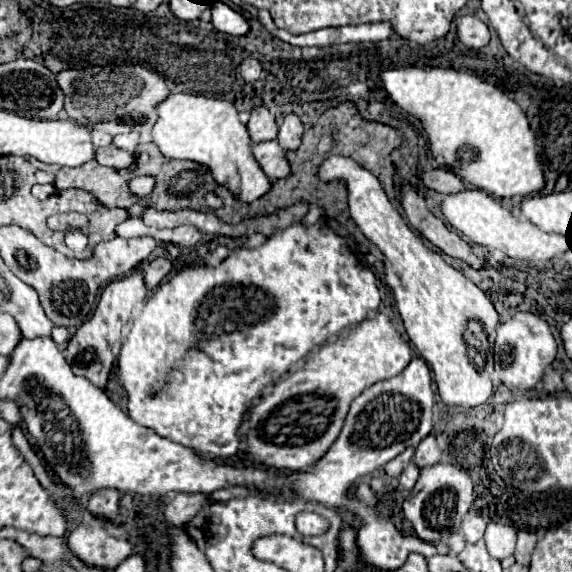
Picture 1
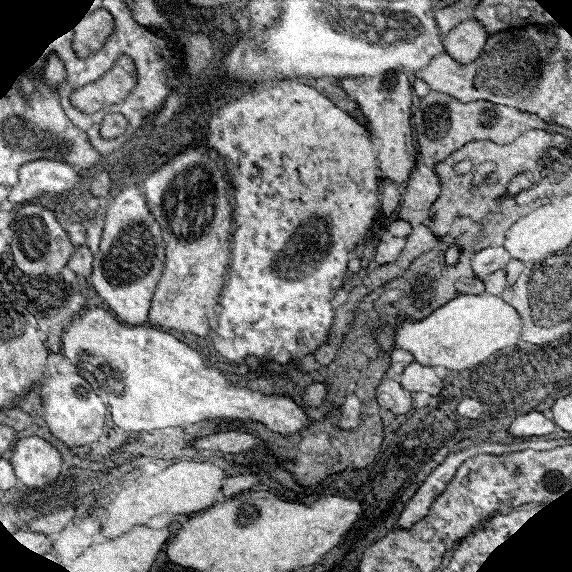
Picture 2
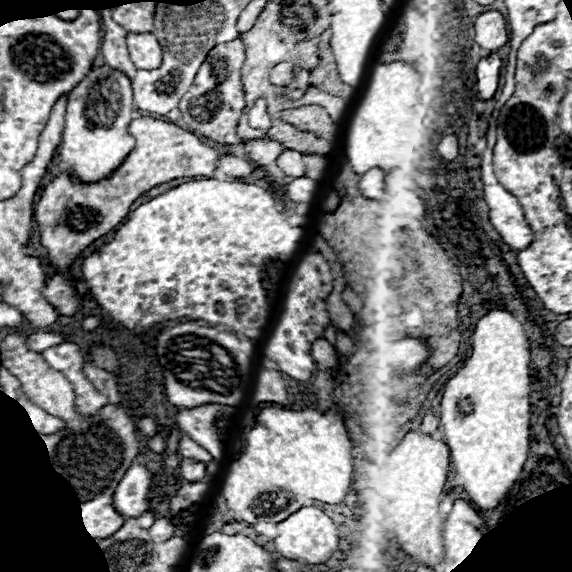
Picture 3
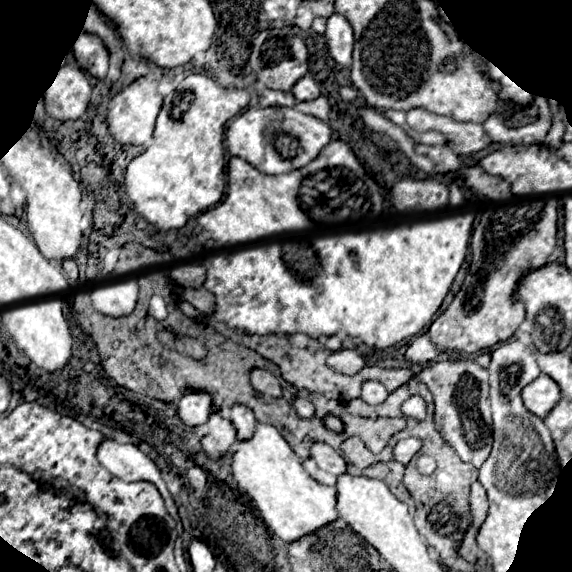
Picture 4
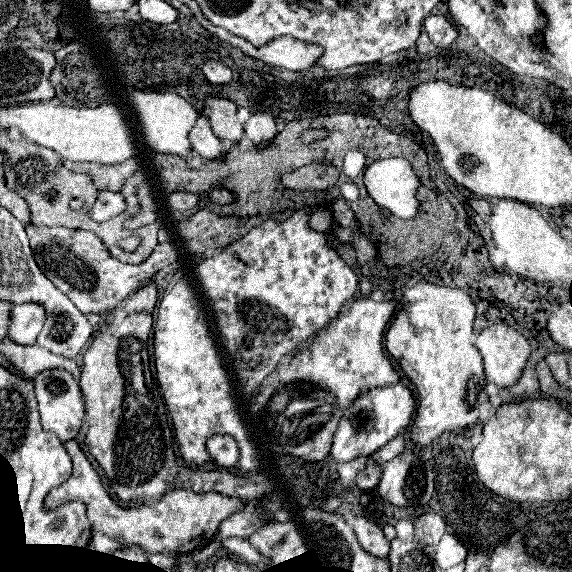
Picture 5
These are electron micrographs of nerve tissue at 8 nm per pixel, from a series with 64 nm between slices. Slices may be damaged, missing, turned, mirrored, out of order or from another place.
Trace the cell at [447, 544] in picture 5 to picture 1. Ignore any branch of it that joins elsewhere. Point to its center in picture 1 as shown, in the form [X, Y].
[500, 539]

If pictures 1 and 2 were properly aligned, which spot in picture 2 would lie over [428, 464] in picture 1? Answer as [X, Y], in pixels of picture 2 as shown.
[68, 257]

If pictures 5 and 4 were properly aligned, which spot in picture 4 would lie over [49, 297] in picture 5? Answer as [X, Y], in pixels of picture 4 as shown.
[503, 402]

